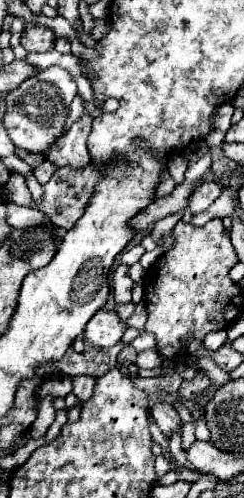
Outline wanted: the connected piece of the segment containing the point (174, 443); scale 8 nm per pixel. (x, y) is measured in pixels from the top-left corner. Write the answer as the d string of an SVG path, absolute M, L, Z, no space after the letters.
M175 431L174 435L169 440L169 450L173 456L174 459L176 459L182 466L185 468L195 471L199 474L199 476L204 475L204 473L196 470L193 465L186 459L186 455L184 452L182 452L181 449L181 435L179 431Z

